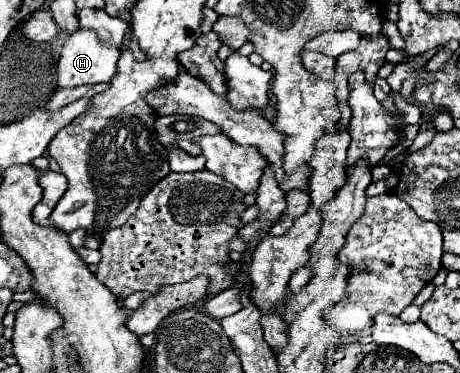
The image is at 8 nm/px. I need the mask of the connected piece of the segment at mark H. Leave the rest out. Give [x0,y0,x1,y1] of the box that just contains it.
[59,29,119,87]

